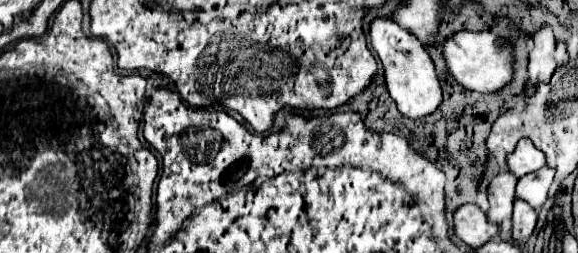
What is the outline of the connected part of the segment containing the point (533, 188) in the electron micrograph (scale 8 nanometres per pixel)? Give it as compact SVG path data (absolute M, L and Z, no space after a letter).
M541 167L539 171L519 177L515 187L515 199L523 199L533 209L539 209L547 199L547 191L553 183L553 175L555 171L551 167Z

